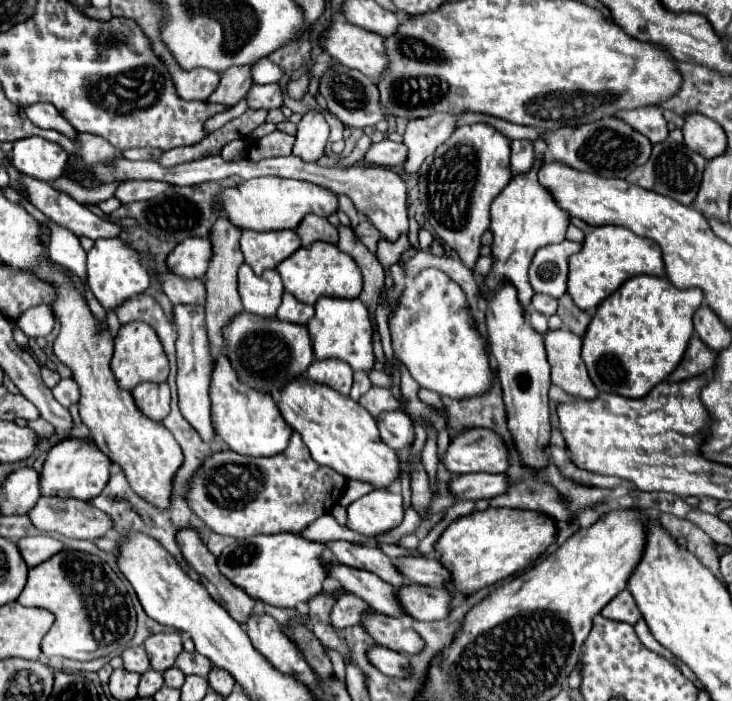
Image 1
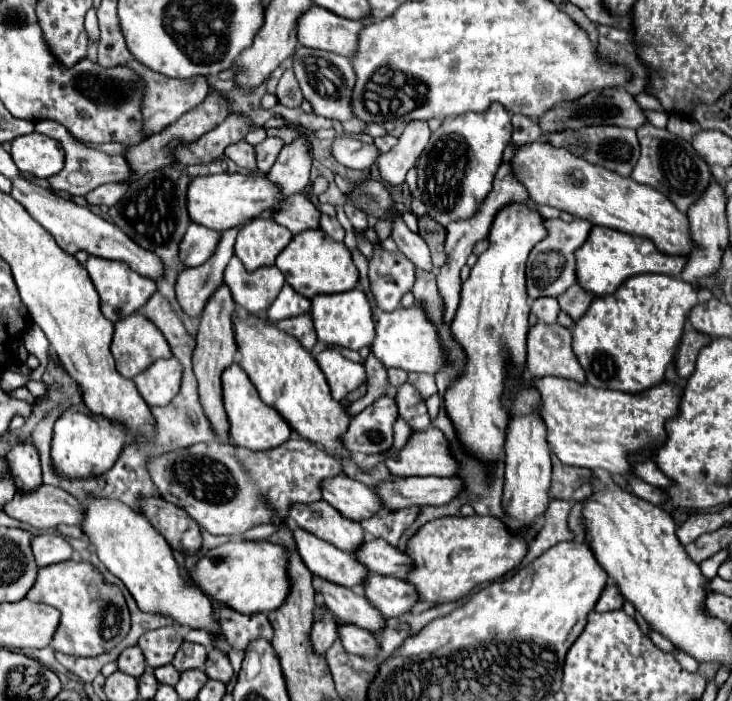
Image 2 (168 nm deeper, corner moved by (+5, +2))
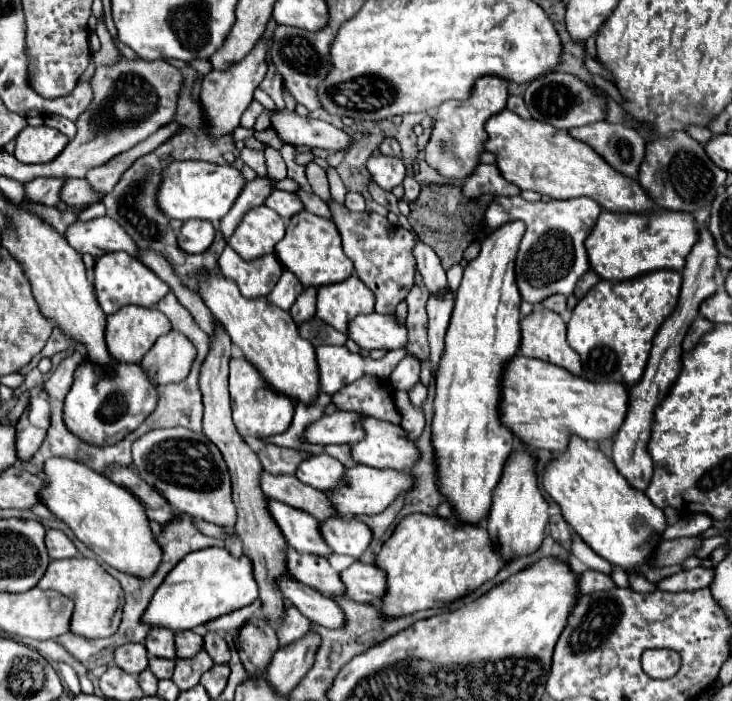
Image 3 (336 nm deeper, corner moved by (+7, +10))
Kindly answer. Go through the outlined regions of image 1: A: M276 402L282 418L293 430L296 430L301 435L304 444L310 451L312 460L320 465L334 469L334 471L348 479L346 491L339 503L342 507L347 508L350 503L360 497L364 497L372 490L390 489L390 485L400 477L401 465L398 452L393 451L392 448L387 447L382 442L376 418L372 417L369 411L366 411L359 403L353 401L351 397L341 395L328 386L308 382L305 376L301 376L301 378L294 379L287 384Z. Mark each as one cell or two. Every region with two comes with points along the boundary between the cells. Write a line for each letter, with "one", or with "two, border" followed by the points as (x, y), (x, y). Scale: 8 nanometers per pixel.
A: two, border (348, 480), (367, 482), (374, 489)

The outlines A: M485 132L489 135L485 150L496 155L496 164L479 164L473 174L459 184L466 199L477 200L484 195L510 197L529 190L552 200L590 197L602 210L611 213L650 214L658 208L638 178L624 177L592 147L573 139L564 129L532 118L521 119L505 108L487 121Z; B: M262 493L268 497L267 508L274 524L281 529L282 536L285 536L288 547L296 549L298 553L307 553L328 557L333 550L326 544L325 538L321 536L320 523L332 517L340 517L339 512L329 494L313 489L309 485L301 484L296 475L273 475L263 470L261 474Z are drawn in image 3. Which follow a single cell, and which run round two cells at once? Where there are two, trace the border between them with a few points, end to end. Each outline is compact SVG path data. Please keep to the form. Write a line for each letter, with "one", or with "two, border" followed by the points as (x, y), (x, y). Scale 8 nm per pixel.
A: two, border (496, 164), (499, 172), (520, 190)
B: two, border (268, 498), (273, 497), (294, 508), (308, 512), (319, 524)

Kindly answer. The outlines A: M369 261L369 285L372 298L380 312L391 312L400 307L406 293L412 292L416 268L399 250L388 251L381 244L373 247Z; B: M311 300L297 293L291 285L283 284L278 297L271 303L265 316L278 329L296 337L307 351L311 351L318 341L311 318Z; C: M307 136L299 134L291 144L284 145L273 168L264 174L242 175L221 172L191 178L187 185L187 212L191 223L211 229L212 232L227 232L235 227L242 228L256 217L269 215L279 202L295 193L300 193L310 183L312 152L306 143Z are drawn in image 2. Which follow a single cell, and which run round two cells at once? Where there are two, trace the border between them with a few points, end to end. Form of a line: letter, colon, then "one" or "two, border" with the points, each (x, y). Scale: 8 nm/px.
A: one
B: two, border (309, 312), (281, 319), (275, 323)
C: two, border (266, 176), (276, 186), (284, 197)

